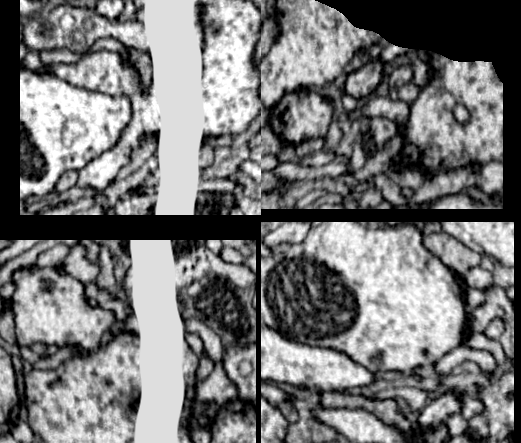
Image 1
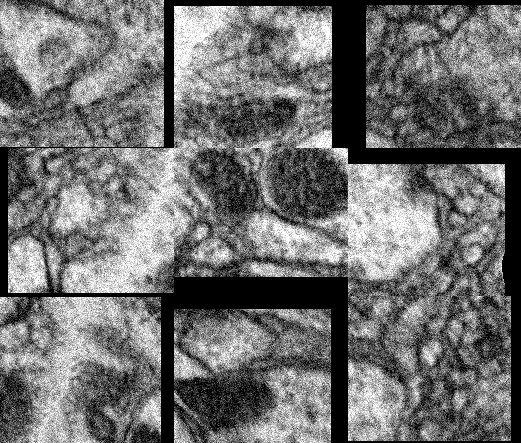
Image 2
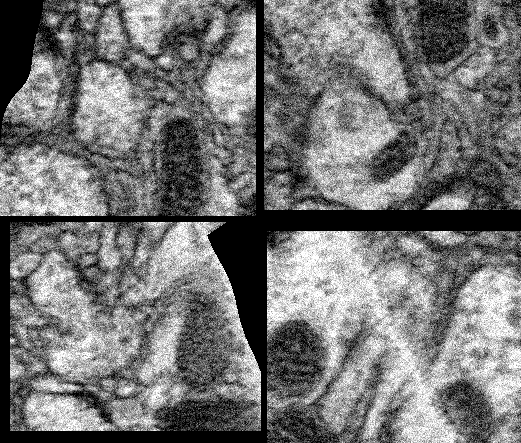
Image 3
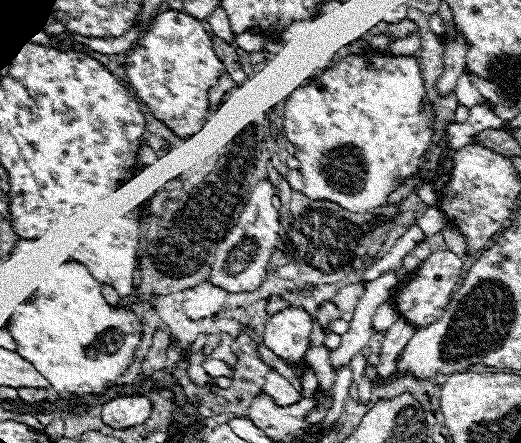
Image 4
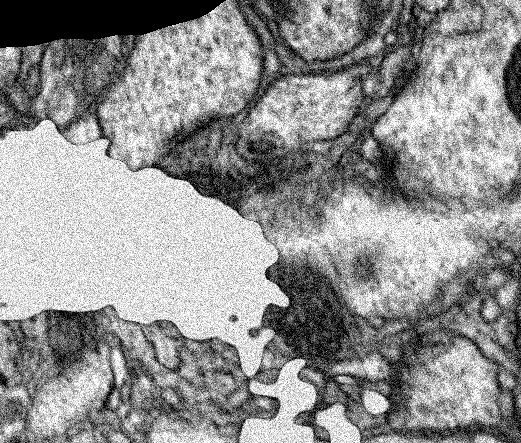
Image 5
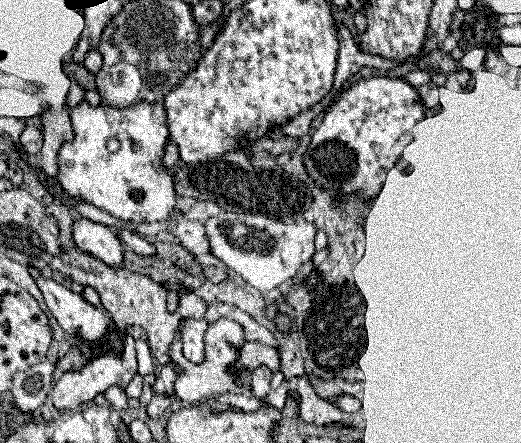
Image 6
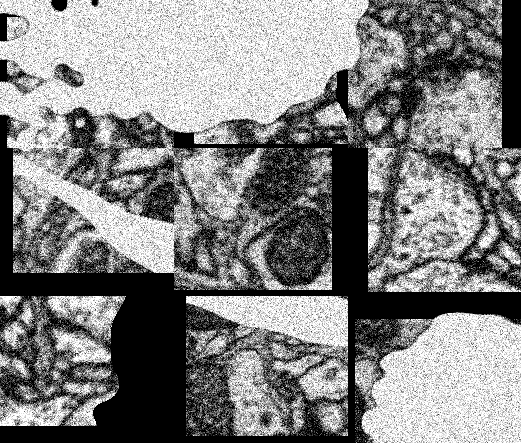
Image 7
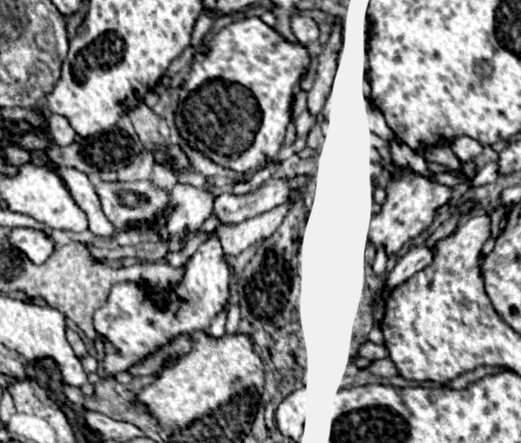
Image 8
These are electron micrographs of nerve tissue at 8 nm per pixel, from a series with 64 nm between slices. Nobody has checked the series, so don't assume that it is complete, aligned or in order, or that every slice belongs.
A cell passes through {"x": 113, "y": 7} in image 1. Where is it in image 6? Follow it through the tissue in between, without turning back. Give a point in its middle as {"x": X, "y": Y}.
{"x": 208, "y": 10}

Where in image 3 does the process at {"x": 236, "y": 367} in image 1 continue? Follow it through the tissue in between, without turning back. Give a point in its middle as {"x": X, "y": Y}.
{"x": 336, "y": 410}

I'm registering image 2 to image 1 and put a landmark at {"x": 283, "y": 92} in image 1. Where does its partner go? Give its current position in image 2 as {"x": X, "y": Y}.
{"x": 284, "y": 16}

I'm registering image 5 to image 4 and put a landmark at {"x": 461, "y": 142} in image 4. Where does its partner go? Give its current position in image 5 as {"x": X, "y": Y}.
{"x": 471, "y": 335}

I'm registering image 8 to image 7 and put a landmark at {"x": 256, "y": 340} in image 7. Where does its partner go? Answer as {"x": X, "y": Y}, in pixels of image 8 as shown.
{"x": 107, "y": 403}

